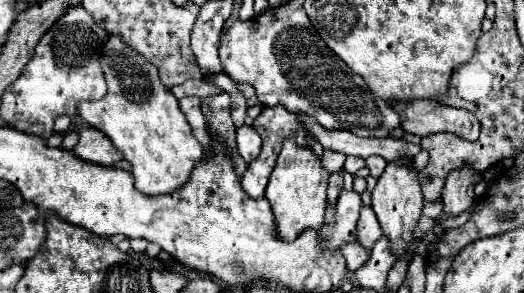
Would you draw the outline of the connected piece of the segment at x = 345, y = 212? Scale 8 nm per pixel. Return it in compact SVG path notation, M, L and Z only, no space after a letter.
M341 191L339 201L337 201L337 217L333 225L323 225L321 227L321 239L323 245L333 249L333 247L341 247L347 241L355 241L353 239L353 231L359 219L359 209L361 209L361 195L355 191Z

